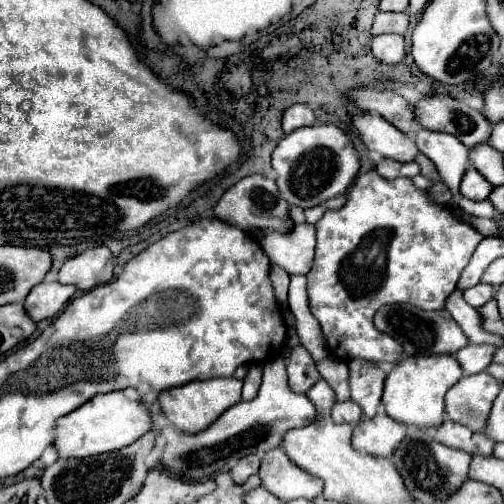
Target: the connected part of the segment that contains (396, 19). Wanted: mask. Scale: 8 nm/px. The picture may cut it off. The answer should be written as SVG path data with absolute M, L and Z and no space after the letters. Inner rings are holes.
M378 13L372 25L372 35L382 35L382 33L400 33L406 35L408 31L410 17L406 13Z

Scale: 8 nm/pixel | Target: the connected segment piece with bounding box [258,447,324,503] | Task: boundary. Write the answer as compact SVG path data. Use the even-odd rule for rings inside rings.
M282 447L268 451L260 465L262 487L276 495L282 503L292 499L316 499L324 491L324 483L290 461Z

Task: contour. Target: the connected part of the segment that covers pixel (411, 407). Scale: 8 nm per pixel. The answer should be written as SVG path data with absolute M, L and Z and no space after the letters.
M452 355L408 357L396 363L386 381L382 405L384 411L404 425L416 425L418 429L438 429L444 421L444 395L462 377L462 369Z

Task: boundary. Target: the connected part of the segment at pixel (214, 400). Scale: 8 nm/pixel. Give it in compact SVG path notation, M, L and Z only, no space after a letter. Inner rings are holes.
M206 379L206 381L192 381L190 385L182 385L176 389L166 389L160 393L160 409L166 413L166 419L188 435L196 435L208 429L230 405L236 405L242 395L242 381L232 379Z

